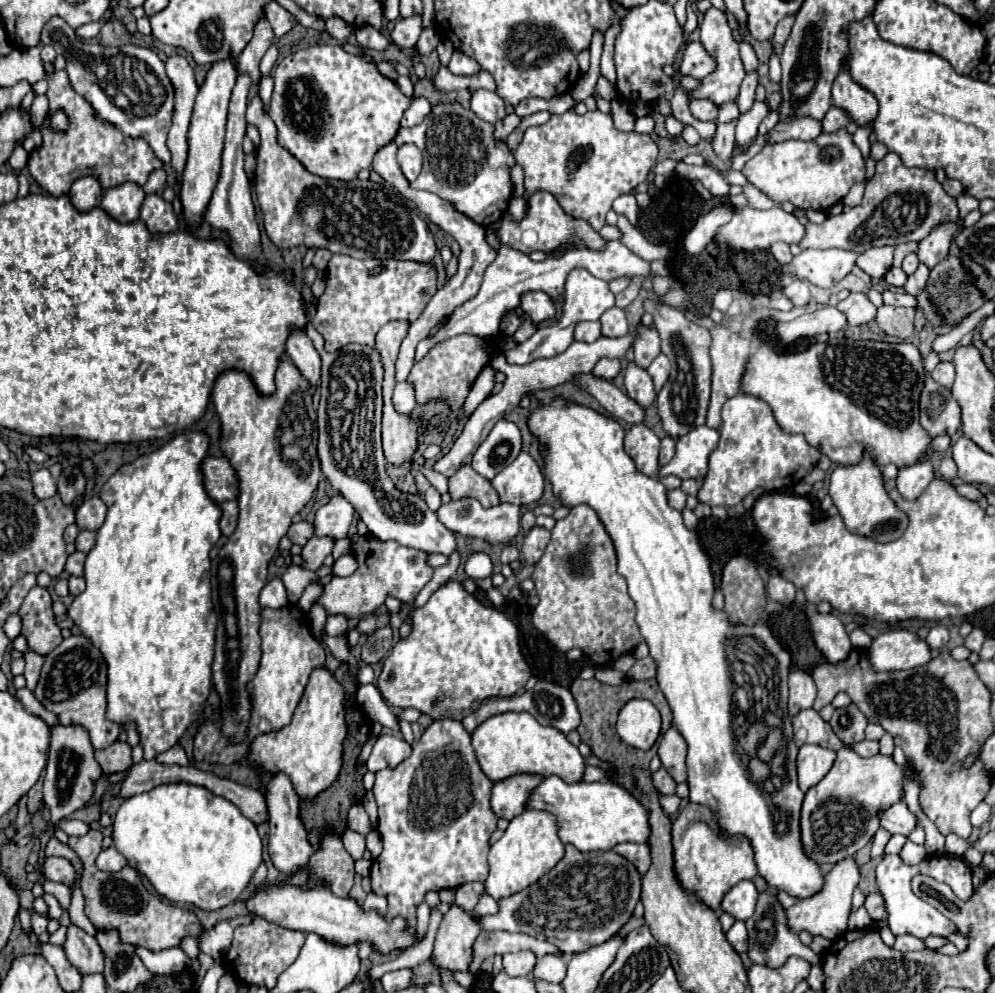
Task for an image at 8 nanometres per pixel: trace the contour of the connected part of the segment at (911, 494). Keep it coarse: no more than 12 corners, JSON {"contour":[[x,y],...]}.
{"contour":[[931,455],[899,469],[897,489],[915,499],[935,477]]}

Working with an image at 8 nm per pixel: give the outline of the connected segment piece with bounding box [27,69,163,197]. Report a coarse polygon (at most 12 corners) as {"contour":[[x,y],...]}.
{"contour":[[49,75],[49,109],[71,127],[43,127],[29,173],[53,197],[83,175],[103,189],[145,185],[163,161],[145,139],[101,121]]}

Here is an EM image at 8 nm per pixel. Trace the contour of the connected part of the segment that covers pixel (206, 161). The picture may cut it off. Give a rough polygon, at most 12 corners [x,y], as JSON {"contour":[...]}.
{"contour":[[215,63],[199,87],[187,133],[181,203],[203,219],[221,173],[225,121],[237,81]]}

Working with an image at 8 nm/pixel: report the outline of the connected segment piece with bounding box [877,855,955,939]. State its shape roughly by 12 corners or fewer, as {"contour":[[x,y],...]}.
{"contour":[[899,855],[877,865],[893,935],[955,933],[953,921],[911,891],[917,867]]}

